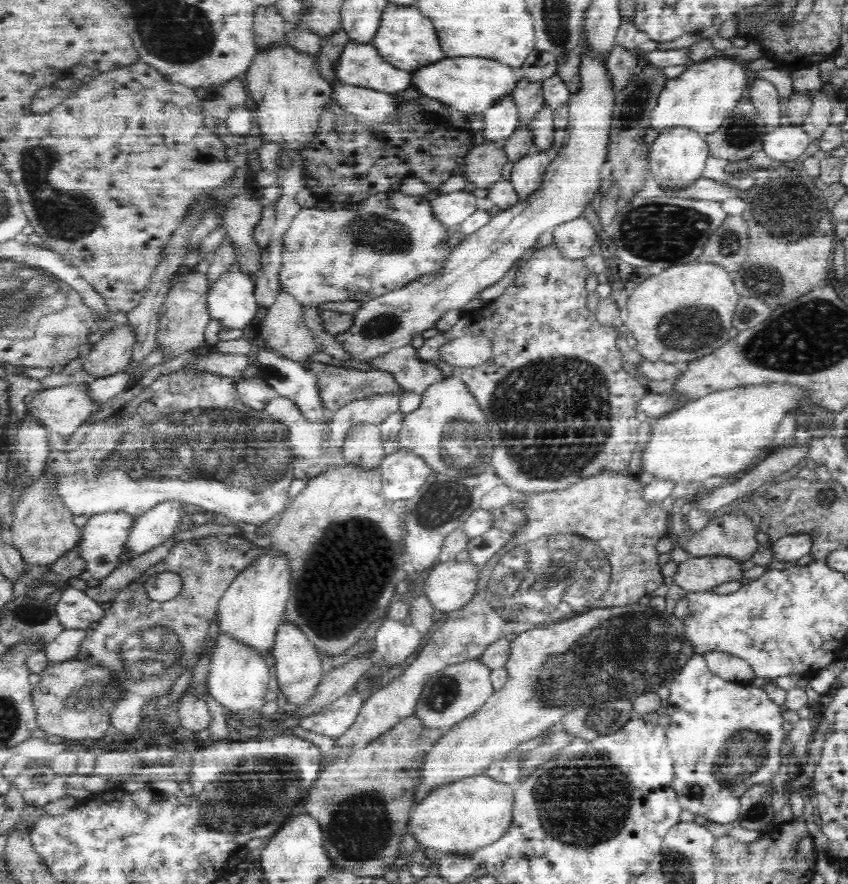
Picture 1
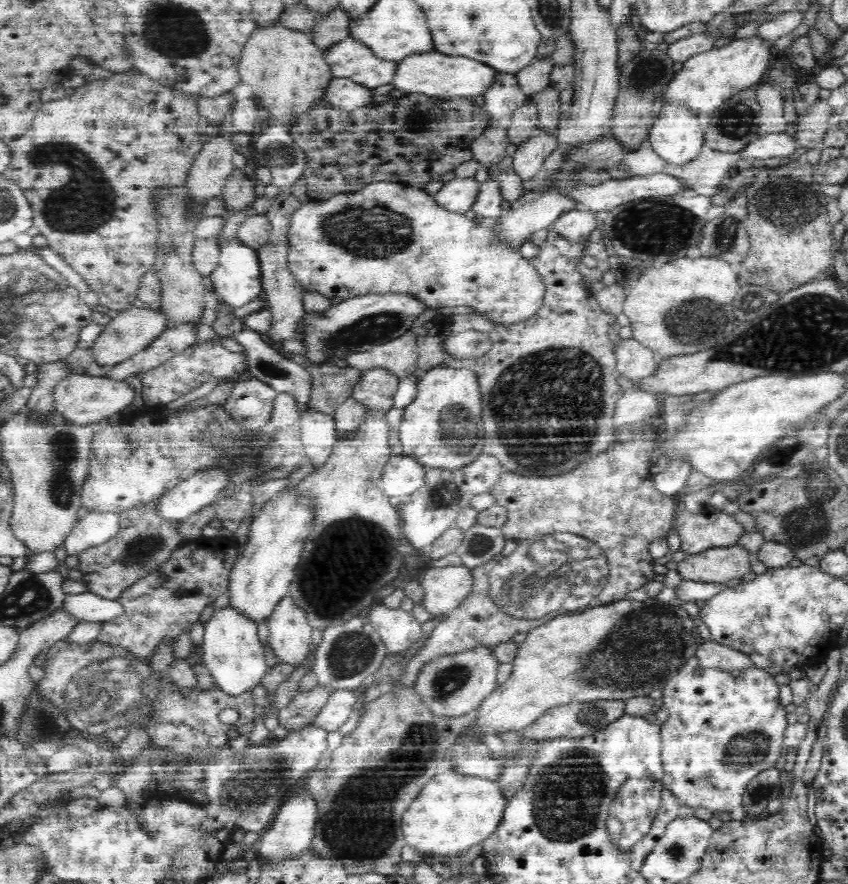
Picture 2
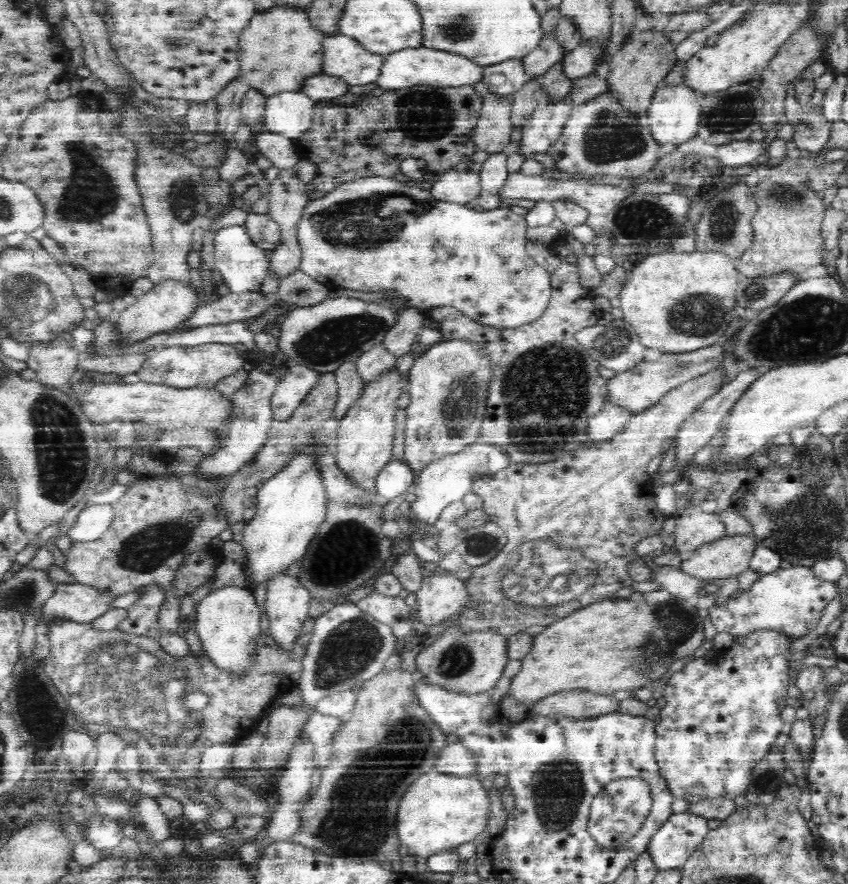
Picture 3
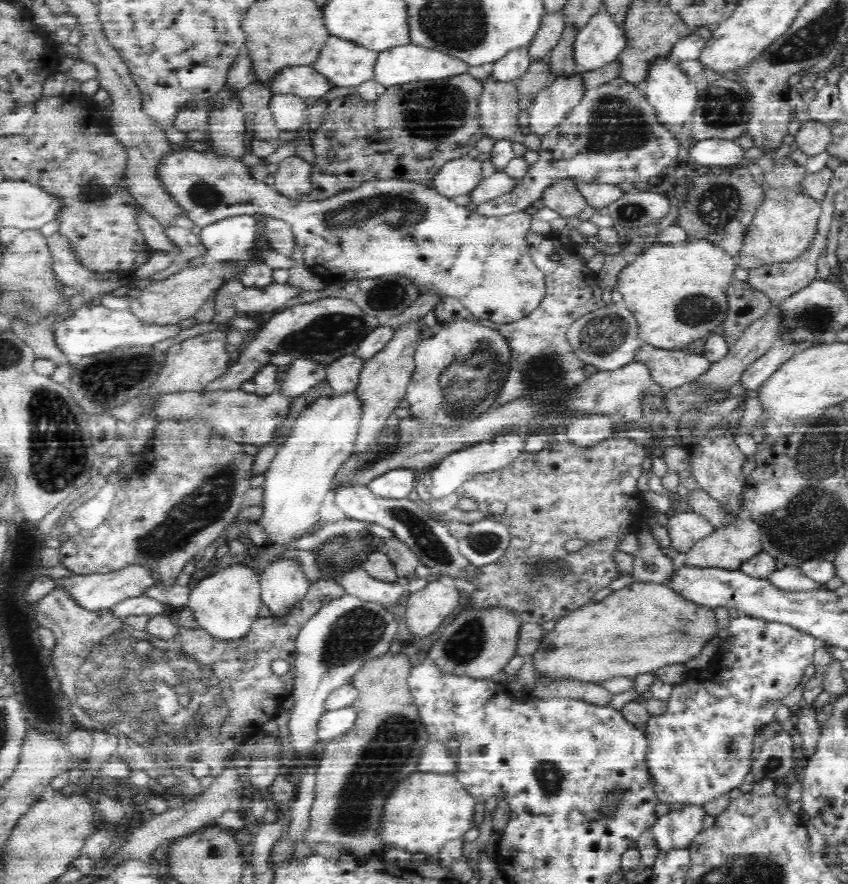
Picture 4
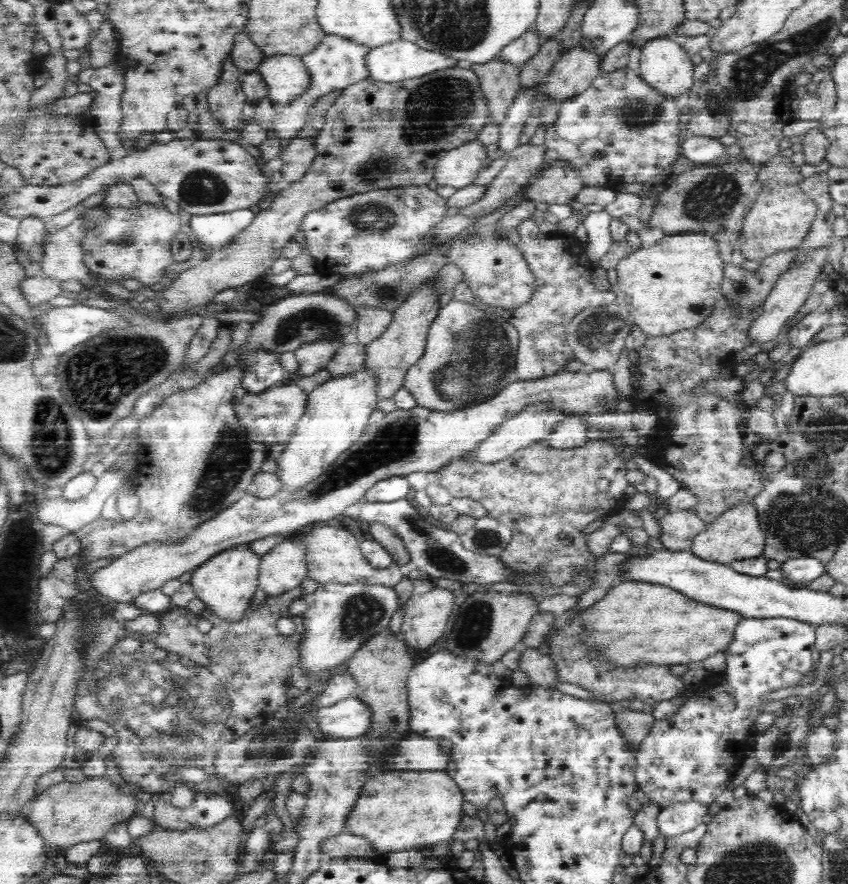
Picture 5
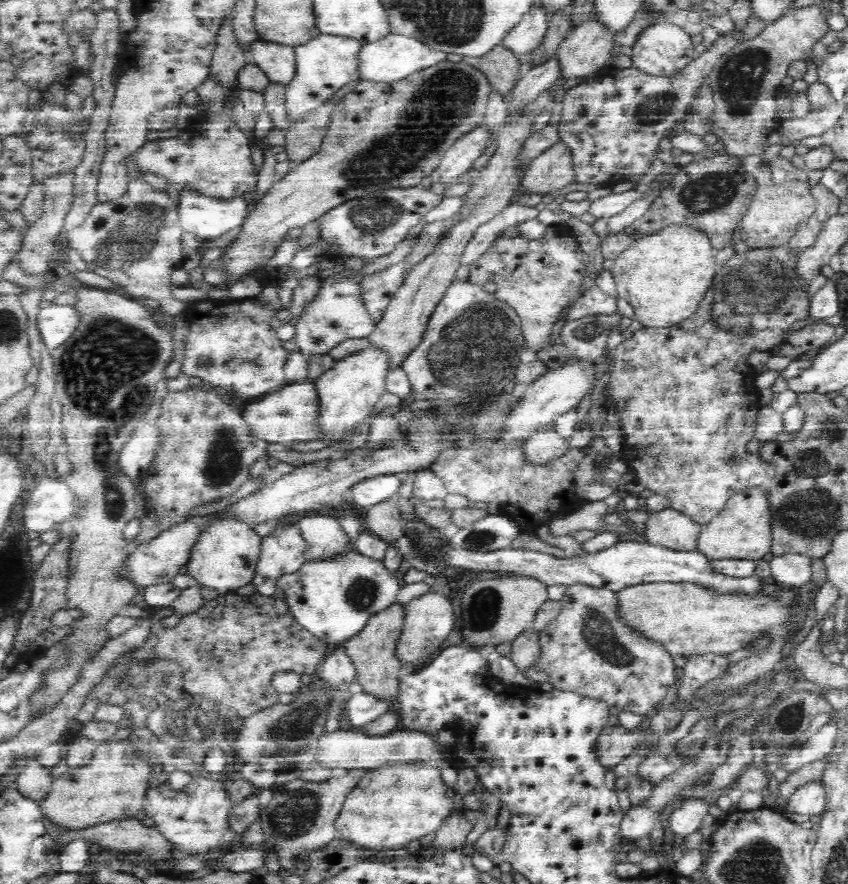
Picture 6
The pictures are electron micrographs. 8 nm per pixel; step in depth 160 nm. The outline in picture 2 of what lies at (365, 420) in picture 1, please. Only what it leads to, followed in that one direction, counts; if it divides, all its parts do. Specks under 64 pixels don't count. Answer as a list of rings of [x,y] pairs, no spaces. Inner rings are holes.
[[[385,368],[362,370],[351,397],[367,410],[384,410],[387,413],[394,406],[398,383],[399,378]]]

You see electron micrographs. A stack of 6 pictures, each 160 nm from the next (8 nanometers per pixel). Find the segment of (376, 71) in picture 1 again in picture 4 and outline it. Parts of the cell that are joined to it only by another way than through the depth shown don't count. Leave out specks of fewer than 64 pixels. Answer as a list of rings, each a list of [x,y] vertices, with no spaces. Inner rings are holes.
[[[330,36],[310,66],[322,74],[330,88],[357,88],[362,83],[373,80],[376,58],[374,50]]]

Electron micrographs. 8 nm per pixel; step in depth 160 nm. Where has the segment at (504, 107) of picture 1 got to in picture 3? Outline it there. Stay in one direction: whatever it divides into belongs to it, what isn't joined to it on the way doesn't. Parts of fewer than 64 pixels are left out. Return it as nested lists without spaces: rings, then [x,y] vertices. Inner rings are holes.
[[[512,58],[484,67],[481,80],[494,93],[512,95],[530,77],[526,73],[523,60]]]

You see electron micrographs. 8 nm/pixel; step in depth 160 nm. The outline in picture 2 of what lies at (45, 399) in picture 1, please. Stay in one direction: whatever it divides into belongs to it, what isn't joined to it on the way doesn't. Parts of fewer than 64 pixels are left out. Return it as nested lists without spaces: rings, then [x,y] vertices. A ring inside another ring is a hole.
[[[70,374],[58,382],[54,393],[54,408],[58,414],[65,418],[66,422],[72,422],[76,426],[90,425],[101,420],[110,420],[112,414],[124,412],[128,404],[134,400],[134,388],[128,383],[114,380],[106,376],[92,376],[85,374]]]

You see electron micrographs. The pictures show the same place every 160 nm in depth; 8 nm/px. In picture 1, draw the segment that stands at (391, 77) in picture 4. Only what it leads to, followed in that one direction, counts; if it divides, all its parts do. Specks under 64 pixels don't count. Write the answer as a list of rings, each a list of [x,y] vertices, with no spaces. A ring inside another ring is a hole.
[[[456,57],[440,59],[428,63],[412,73],[412,87],[422,95],[448,105],[452,112],[472,115],[486,112],[500,98],[512,95],[521,80],[517,70],[504,66],[501,62],[480,57]]]

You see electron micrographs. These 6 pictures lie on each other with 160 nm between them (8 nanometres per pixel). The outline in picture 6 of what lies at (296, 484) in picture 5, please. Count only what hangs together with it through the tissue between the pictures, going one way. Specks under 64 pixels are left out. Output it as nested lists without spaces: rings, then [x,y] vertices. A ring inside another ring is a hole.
[[[368,342],[366,346],[336,359],[315,381],[321,398],[321,425],[327,434],[338,434],[344,428],[359,427],[368,422],[377,400],[387,391],[385,382],[391,369],[387,348]]]

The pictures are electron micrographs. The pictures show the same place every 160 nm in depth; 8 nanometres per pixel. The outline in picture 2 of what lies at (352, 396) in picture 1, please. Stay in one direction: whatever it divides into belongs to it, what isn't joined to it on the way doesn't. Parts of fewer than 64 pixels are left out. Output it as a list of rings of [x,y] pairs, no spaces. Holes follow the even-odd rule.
[[[303,362],[302,365],[312,377],[312,394],[308,400],[308,407],[331,415],[336,412],[338,406],[350,398],[354,386],[362,376],[361,370],[342,367],[338,363],[312,365],[310,362]]]

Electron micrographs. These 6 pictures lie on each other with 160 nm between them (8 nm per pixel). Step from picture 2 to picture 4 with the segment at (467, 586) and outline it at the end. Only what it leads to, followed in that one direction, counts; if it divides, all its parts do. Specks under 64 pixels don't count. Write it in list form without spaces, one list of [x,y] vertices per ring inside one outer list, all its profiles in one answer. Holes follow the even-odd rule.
[[[444,580],[431,581],[407,601],[405,618],[410,633],[416,638],[432,636],[460,605],[461,591]]]

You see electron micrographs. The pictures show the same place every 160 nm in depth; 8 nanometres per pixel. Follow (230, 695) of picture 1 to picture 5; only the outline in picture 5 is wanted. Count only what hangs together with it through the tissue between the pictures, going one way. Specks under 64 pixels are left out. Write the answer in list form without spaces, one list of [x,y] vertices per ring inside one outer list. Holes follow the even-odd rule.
[[[238,542],[238,545],[223,549],[203,564],[194,569],[190,584],[205,604],[209,604],[216,614],[228,621],[238,621],[242,616],[242,610],[246,608],[248,600],[252,598],[259,586],[260,554],[252,551],[250,543]]]

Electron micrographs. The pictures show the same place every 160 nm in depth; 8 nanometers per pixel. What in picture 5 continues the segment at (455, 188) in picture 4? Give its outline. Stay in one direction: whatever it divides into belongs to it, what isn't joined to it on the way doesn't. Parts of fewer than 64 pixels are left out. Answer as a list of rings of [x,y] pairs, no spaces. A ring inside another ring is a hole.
[[[478,139],[470,140],[445,153],[433,170],[433,178],[440,186],[468,186],[483,169],[486,158],[486,145]]]

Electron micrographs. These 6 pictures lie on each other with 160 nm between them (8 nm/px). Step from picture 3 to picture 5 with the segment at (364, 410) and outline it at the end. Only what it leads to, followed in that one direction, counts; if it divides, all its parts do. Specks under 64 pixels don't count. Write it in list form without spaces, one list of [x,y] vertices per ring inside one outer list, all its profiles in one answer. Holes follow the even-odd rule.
[[[434,274],[428,276],[424,282],[418,282],[419,286],[415,287],[406,299],[402,299],[400,306],[391,311],[390,324],[386,326],[386,330],[367,344],[365,366],[373,366],[373,369],[377,370],[380,399],[394,396],[394,392],[404,383],[408,366],[412,366],[424,354],[431,324],[441,309],[438,300],[442,293],[438,289],[438,281],[439,274]]]

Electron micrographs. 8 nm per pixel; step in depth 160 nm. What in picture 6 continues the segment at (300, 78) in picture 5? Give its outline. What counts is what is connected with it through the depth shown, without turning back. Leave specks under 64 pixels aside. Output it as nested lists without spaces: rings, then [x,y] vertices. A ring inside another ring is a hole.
[[[256,38],[246,49],[271,82],[290,83],[295,74],[294,47]]]

